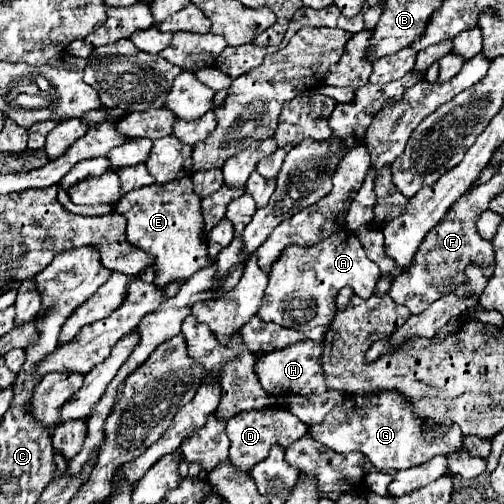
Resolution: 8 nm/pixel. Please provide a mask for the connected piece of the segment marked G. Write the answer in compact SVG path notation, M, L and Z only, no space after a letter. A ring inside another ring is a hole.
M362 393L346 395L344 401L324 417L322 423L314 425L312 435L338 453L364 453L380 471L408 469L430 461L434 455L446 455L449 471L462 475L464 479L474 479L484 471L482 459L464 457L460 455L460 451L456 451L460 449L458 445L462 437L458 425L446 429L446 437L438 437L438 441L434 441L434 433L430 433L430 429L422 429L422 419L410 413L410 409L406 407L406 399L398 393L380 393L376 397L364 397Z

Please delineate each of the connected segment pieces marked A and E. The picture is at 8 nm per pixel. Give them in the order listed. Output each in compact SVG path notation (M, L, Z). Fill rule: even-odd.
M338 229L338 233L332 233L326 241L312 245L310 249L290 245L282 251L282 257L274 261L274 269L270 271L258 317L302 331L310 331L318 325L330 325L336 315L336 293L342 287L352 287L360 299L368 299L374 295L378 277L380 269L372 259L368 259L356 233Z
M190 177L170 181L166 185L148 185L126 193L116 211L126 217L126 237L132 245L150 251L156 257L156 285L164 287L170 281L192 277L208 265L208 251L202 233L200 197L194 193Z

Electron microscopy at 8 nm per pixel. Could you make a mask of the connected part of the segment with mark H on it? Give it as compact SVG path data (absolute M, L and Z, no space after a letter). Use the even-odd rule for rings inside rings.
M298 341L298 345L290 345L290 349L280 349L278 353L268 353L260 361L256 361L256 373L270 395L320 395L328 387L324 383L324 375L320 369L320 355L322 355L322 345L316 341Z

